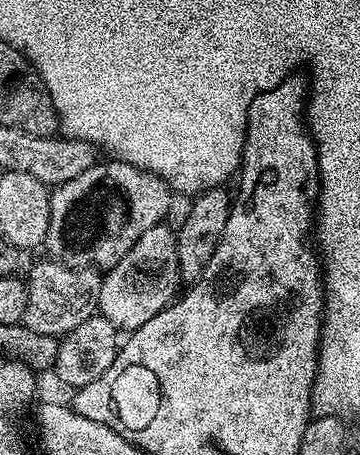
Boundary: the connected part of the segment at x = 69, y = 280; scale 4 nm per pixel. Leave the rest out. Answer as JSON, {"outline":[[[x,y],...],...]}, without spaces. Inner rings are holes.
{"outline":[[[44,259],[30,271],[23,324],[46,335],[61,337],[97,312],[103,276],[92,267],[73,267],[55,259]]]}

